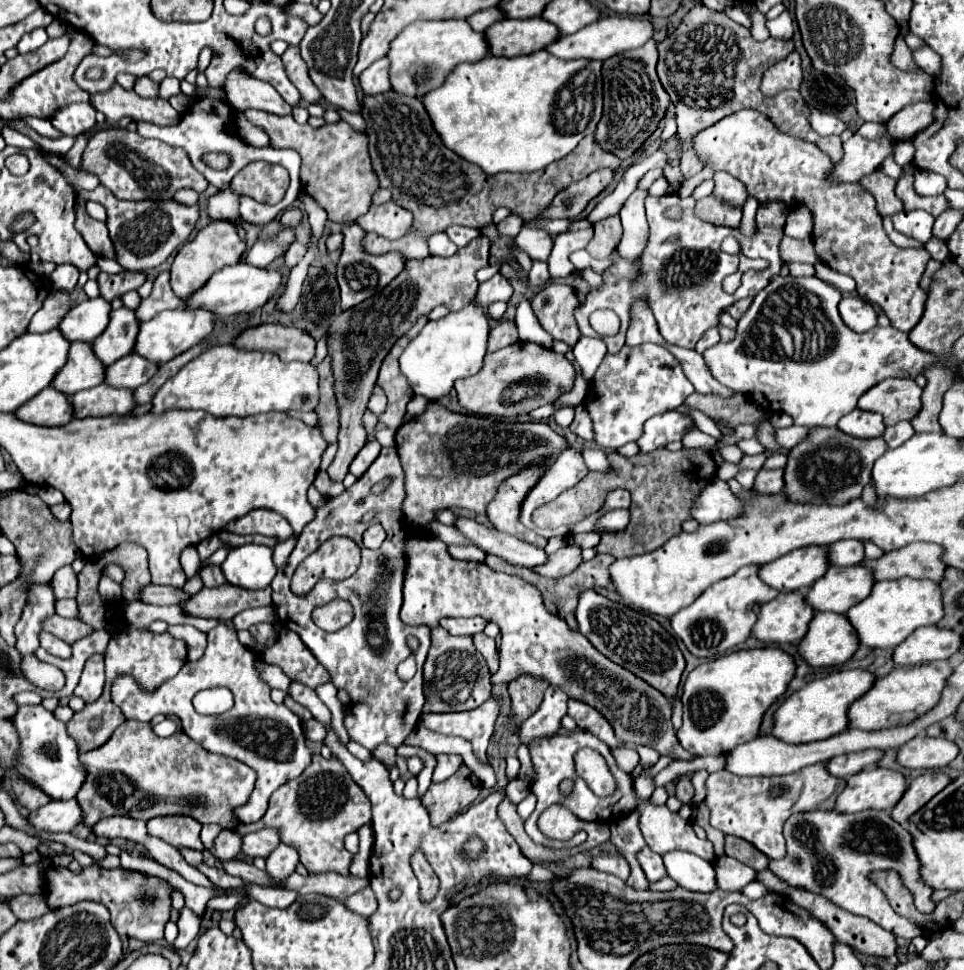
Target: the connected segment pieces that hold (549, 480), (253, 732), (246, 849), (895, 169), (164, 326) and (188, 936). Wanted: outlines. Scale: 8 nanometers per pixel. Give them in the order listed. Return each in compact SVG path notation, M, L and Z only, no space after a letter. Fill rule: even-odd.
M565 449L539 477L539 481L531 487L527 497L519 507L519 521L529 525L529 503L547 503L555 499L561 491L577 485L589 473L583 457L577 449Z
M219 623L207 633L207 641L209 643L201 659L187 661L175 677L167 679L153 691L143 689L139 681L131 675L117 677L111 687L111 699L117 707L121 707L125 717L133 717L135 721L151 721L159 713L177 715L183 723L185 735L189 735L195 743L209 749L211 753L233 757L249 765L257 773L255 789L249 801L237 807L233 813L241 823L253 823L265 815L273 791L285 781L303 773L303 769L311 761L311 751L305 747L301 719L285 705L277 705L271 701L271 689L259 679L255 671L257 655L255 651L239 643L235 629L229 629ZM207 687L229 687L235 695L235 705L221 715L197 713L191 705L191 699L197 691Z
M261 829L257 833L243 835L241 853L245 857L267 857L279 845L279 835L275 829Z
M893 156L887 158L887 161L883 162L883 166L880 169L888 176L899 179L903 173L902 167L895 163Z
M185 309L163 311L139 327L133 353L145 357L151 363L165 363L165 361L185 353L193 345L197 345L205 335L209 335L213 331L213 323L215 323L215 315L201 311L201 309L197 309L197 311L185 311Z
M188 907L181 909L181 921L177 921L179 925L179 935L173 943L173 947L179 951L179 949L185 949L200 931L201 919Z

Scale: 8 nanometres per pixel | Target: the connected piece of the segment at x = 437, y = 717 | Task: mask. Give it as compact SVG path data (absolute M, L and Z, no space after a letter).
M491 695L481 707L471 711L451 713L427 713L420 715L419 725L443 735L459 735L471 741L475 755L481 761L489 763L487 745L495 733L495 721L501 713L501 695Z

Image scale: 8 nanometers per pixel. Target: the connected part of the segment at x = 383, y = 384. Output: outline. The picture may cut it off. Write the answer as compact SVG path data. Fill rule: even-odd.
M419 317L417 323L393 345L393 349L389 351L389 355L385 357L383 365L381 365L381 371L379 371L379 379L377 379L377 385L385 391L387 395L387 409L385 413L379 417L379 423L383 423L385 427L391 427L391 429L397 429L403 421L403 415L405 415L405 407L407 403L411 401L413 397L413 391L409 389L409 383L405 381L405 377L401 377L401 371L399 371L399 355L401 351L409 345L409 341L413 337L419 335L419 331L425 327L427 323L427 317Z

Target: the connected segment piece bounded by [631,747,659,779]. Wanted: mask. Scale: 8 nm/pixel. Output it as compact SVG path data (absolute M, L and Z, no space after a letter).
M637 747L637 753L639 753L641 761L639 761L637 769L631 773L631 775L633 775L633 779L637 779L637 775L641 773L641 769L643 769L643 767L653 765L653 763L657 763L657 759L659 759L659 753L657 753L655 749L649 749L649 747Z

